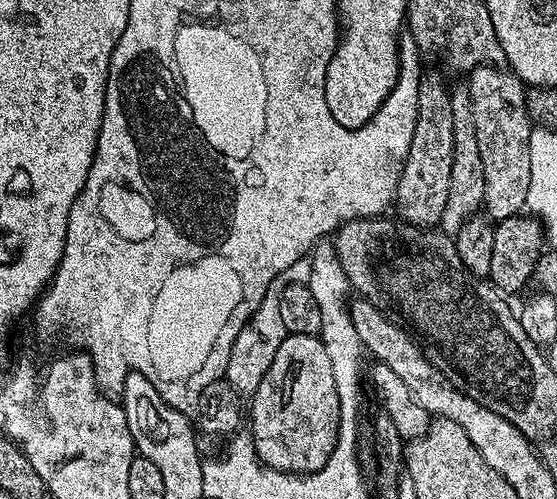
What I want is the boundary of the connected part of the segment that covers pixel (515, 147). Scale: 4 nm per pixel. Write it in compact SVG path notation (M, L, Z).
M503 65L473 68L466 76L465 85L471 98L473 125L477 125L477 149L481 149L481 161L485 164L483 207L492 220L508 219L526 208L529 193L529 141L533 120L527 111L527 87L514 71Z

